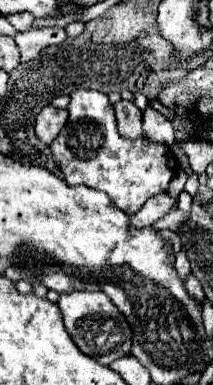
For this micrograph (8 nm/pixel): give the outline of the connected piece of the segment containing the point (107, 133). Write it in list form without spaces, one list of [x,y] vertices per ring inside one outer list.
[[[97,90],[71,92],[67,112],[69,120],[65,128],[49,146],[67,184],[83,184],[105,192],[111,198],[111,204],[129,216],[137,212],[151,196],[167,190],[177,170],[177,160],[173,164],[173,152],[165,144],[153,144],[145,138],[135,142],[125,140],[117,132],[115,112],[107,94]]]

